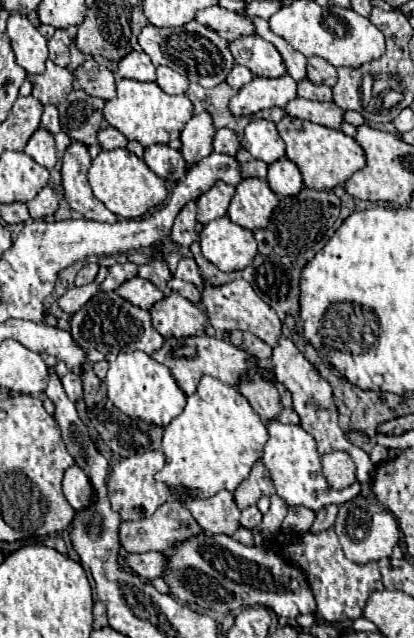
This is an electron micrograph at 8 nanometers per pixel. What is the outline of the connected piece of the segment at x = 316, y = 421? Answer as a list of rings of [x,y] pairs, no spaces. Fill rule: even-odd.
[[[285,336],[281,338],[281,344],[273,350],[271,360],[273,360],[273,372],[275,372],[277,382],[281,382],[291,392],[291,396],[293,396],[293,410],[299,414],[299,420],[301,420],[299,424],[301,424],[301,428],[305,432],[309,432],[315,438],[319,454],[329,454],[329,452],[335,452],[335,450],[349,452],[353,456],[355,466],[357,466],[357,476],[363,482],[363,494],[365,494],[365,490],[369,488],[369,482],[371,482],[369,470],[371,470],[373,464],[371,464],[369,458],[365,458],[365,452],[359,450],[357,446],[353,446],[347,440],[345,432],[339,428],[339,410],[337,410],[337,406],[333,402],[333,388],[331,388],[331,384],[325,378],[321,378],[321,374],[313,368],[313,364],[309,364],[305,360],[305,356],[297,350],[297,346]]]

